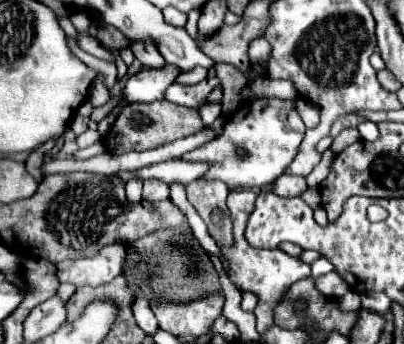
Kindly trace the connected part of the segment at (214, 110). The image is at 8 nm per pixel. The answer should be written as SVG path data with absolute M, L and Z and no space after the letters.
M212 103L204 105L199 109L199 115L202 119L202 123L208 127L208 125L212 125L216 119L221 115L222 112L222 104Z

